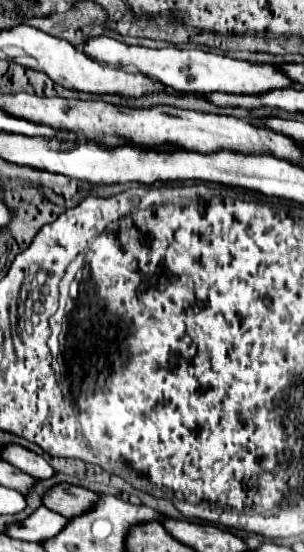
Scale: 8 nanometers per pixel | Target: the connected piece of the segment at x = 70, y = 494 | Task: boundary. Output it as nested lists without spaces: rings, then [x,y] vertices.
[[[57,483],[43,495],[43,505],[63,517],[75,517],[91,509],[97,495],[85,487],[69,485],[69,483]]]

